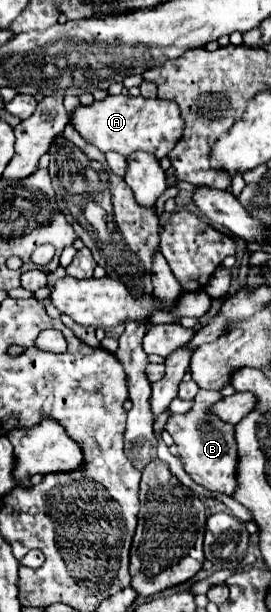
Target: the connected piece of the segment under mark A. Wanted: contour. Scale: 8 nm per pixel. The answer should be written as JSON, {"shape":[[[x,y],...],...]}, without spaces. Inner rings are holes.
{"shape":[[[128,93],[108,95],[106,99],[94,101],[92,105],[78,105],[70,113],[70,123],[84,137],[84,141],[98,147],[102,153],[116,151],[124,157],[130,157],[136,151],[146,151],[156,159],[164,159],[168,155],[184,129],[184,121],[172,101],[146,99],[142,95],[132,97]]]}

